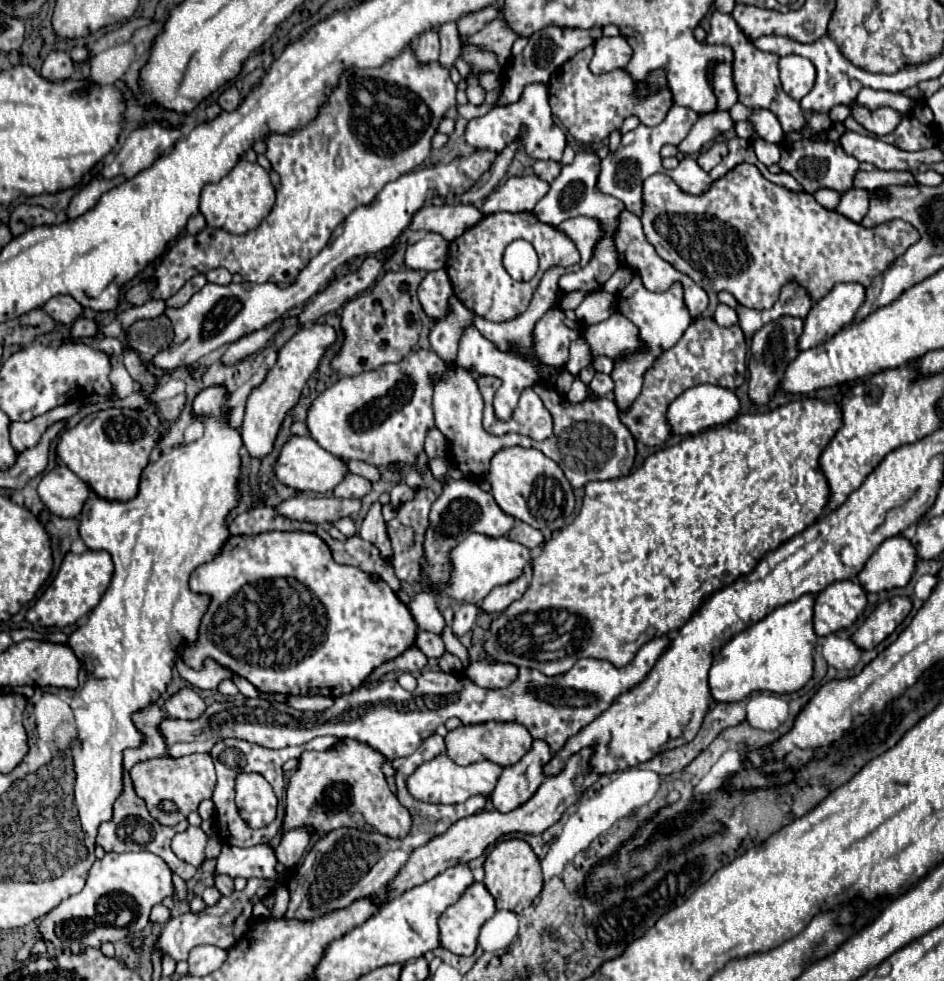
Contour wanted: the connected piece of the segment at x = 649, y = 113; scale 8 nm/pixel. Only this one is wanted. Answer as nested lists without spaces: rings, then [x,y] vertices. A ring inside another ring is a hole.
[[[585,47],[583,51],[579,51],[575,59],[569,59],[567,63],[563,63],[563,67],[559,67],[559,71],[555,71],[555,75],[551,75],[547,89],[553,115],[565,125],[565,129],[577,141],[585,141],[585,143],[603,141],[611,135],[611,131],[619,129],[623,119],[629,115],[637,115],[641,123],[649,127],[655,127],[665,119],[669,107],[673,105],[669,91],[661,89],[657,95],[647,97],[643,101],[633,99],[629,73],[625,69],[615,69],[611,73],[593,75],[587,67],[591,57],[593,57],[593,47]]]

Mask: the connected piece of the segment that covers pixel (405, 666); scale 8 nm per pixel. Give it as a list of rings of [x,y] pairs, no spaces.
[[[411,647],[411,649],[407,649],[403,655],[387,661],[387,663],[383,663],[379,669],[375,669],[367,681],[379,679],[379,677],[383,677],[383,675],[387,675],[387,673],[391,673],[391,671],[419,673],[419,671],[423,671],[425,667],[427,667],[427,657],[423,655],[423,651],[419,651],[417,647]]]

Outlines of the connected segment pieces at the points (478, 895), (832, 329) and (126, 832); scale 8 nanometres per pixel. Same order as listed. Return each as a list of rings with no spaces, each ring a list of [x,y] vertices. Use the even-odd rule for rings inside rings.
[[[473,883],[469,885],[463,895],[459,897],[457,903],[453,903],[451,907],[447,907],[447,911],[443,911],[443,915],[439,917],[439,931],[441,931],[441,945],[445,949],[449,949],[455,955],[473,955],[475,947],[477,947],[477,937],[479,937],[479,929],[481,925],[491,919],[495,915],[495,901],[491,897],[491,893],[485,889],[483,883]]]
[[[839,283],[829,295],[819,299],[803,325],[797,349],[811,349],[829,337],[833,337],[841,327],[855,319],[857,309],[865,301],[865,287],[859,283]]]
[[[131,777],[129,781],[125,781],[125,789],[123,793],[119,795],[119,799],[115,801],[115,807],[113,807],[113,821],[109,823],[101,823],[99,827],[99,835],[97,835],[97,845],[101,845],[105,851],[151,851],[155,855],[159,855],[173,873],[177,873],[179,877],[183,877],[185,881],[189,881],[195,873],[197,873],[197,867],[181,861],[173,851],[171,851],[171,839],[175,833],[179,831],[185,831],[189,827],[187,821],[181,821],[177,823],[175,827],[165,827],[161,825],[157,819],[151,817],[151,813],[147,811],[147,805],[143,803],[143,799],[139,799],[139,795],[135,795],[135,787],[131,783]]]

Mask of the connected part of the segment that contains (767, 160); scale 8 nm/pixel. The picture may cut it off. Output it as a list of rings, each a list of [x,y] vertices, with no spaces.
[[[755,139],[753,141],[753,147],[755,147],[755,155],[757,159],[763,163],[763,165],[773,165],[779,161],[779,153],[781,153],[781,147],[779,145],[773,145],[773,143],[767,143],[763,139]]]

